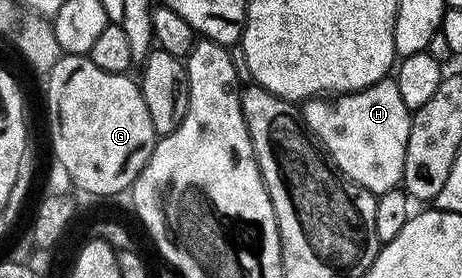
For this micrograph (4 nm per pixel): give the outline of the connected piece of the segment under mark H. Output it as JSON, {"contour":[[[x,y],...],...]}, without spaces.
{"contour":[[[385,78],[369,88],[346,92],[335,98],[313,98],[302,104],[308,131],[320,141],[328,159],[358,186],[373,194],[388,192],[404,179],[406,138],[410,138],[412,112],[402,102],[395,79]]]}

